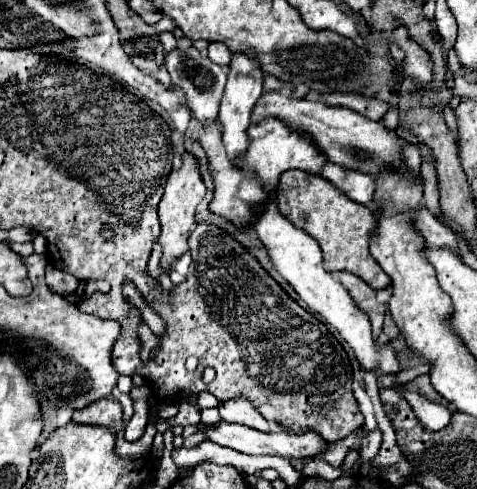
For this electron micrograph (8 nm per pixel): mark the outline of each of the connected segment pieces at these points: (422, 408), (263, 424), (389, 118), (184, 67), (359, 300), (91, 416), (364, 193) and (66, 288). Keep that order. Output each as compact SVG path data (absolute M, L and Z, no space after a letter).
M397 381L393 383L393 387L403 391L403 397L411 405L411 409L413 409L415 417L419 419L419 423L423 425L423 429L427 429L427 431L441 431L441 429L445 429L451 423L451 417L455 413L453 407L447 407L447 405L437 403L437 401L429 401L427 397L423 397L417 391L407 391Z
M235 397L219 403L219 413L221 413L221 419L227 423L241 423L267 433L271 431L271 423L263 419L263 415L247 401L247 397Z
M391 101L391 109L383 117L383 125L389 129L397 129L399 123L399 111L397 111L397 101Z
M187 37L177 39L177 47L171 53L165 55L165 67L171 73L173 85L179 87L187 95L195 119L199 119L199 121L217 119L219 103L221 103L223 89L225 89L225 79L227 79L225 69L215 65L211 59L201 57L199 51L193 47L193 41L187 39Z
M343 271L343 273L339 273L339 281L349 289L351 297L355 299L355 303L359 305L359 309L363 309L363 311L371 317L373 335L379 337L381 327L383 327L383 319L385 319L387 305L381 305L381 303L375 299L377 291L375 291L373 287L369 287L361 277Z
M115 397L97 399L85 409L75 409L73 421L99 427L121 427L121 403Z
M347 171L345 189L343 189L343 191L345 191L353 201L371 207L371 205L373 205L373 189L375 189L375 183L373 183L373 177L371 177L371 175L357 173L357 171Z
M53 265L47 267L45 279L47 279L49 289L55 291L55 293L59 293L59 295L63 295L63 293L75 293L77 291L77 285L79 285L79 279L77 277L69 275L69 273L53 267Z

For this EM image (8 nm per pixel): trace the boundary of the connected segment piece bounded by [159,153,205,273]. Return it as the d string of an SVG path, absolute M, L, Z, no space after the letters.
M189 153L183 155L183 167L179 171L171 171L167 185L165 185L165 193L163 199L159 203L159 219L161 219L161 235L159 235L159 243L163 245L163 255L161 255L161 269L165 273L169 273L171 265L183 255L187 253L187 239L191 235L191 229L195 227L195 209L199 205L199 201L205 197L205 185L201 181L199 175L199 165L197 159Z

